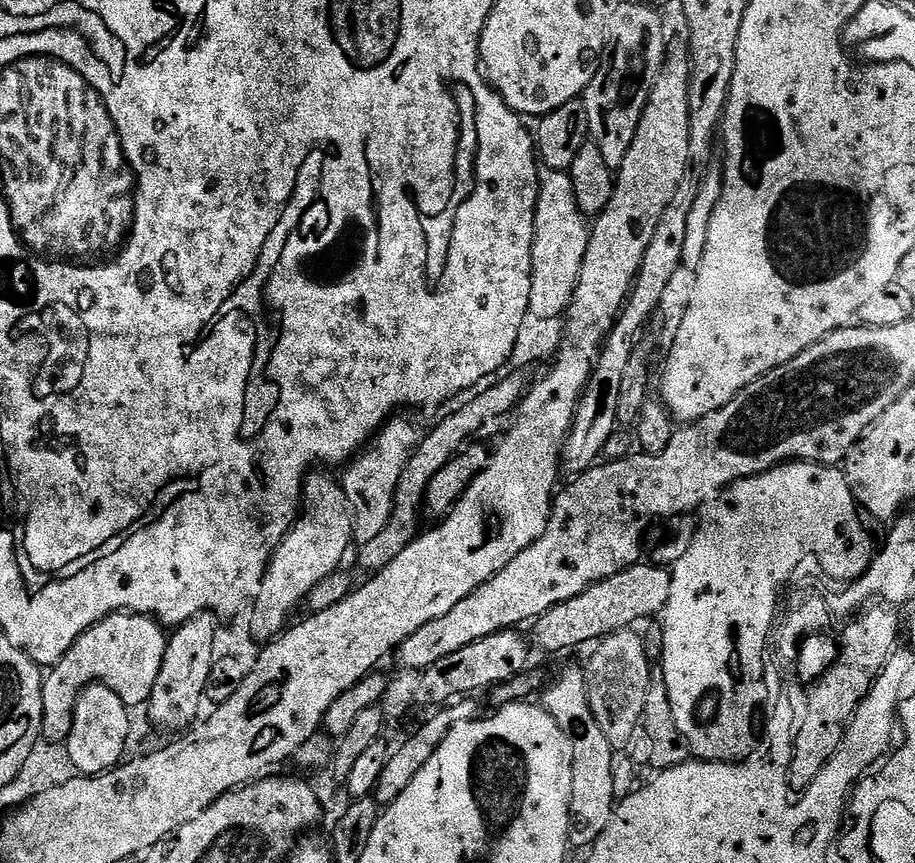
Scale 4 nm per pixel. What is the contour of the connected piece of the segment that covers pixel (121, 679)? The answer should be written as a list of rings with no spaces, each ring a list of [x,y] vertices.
[[[113,612],[92,628],[81,634],[74,646],[57,664],[51,665],[44,677],[42,690],[42,726],[45,741],[67,741],[72,729],[72,715],[76,700],[90,684],[105,684],[129,706],[147,705],[152,697],[154,682],[158,682],[158,670],[162,670],[162,658],[166,658],[168,636],[165,625],[155,616],[142,612]]]

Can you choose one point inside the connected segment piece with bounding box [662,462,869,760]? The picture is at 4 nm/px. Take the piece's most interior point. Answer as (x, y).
(721, 595)

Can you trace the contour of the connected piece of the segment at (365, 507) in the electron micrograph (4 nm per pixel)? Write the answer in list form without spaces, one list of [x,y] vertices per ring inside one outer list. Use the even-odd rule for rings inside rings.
[[[396,414],[343,469],[342,483],[352,507],[352,539],[357,545],[371,542],[390,522],[396,491],[400,489],[400,481],[404,479],[405,471],[421,443],[419,426],[407,420],[404,414]]]

